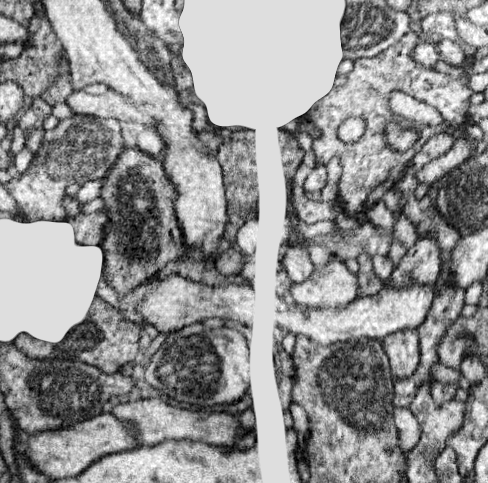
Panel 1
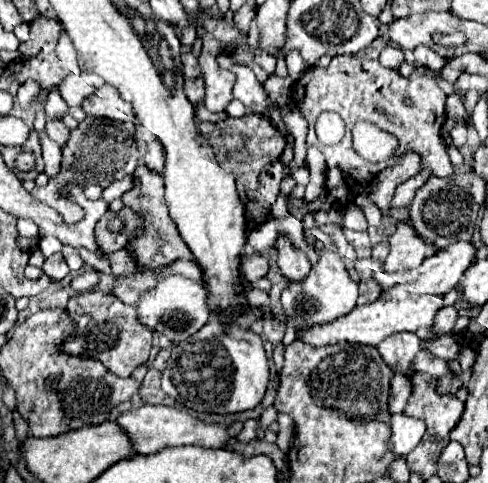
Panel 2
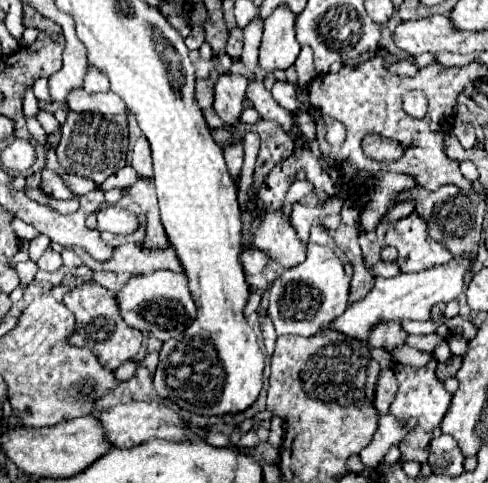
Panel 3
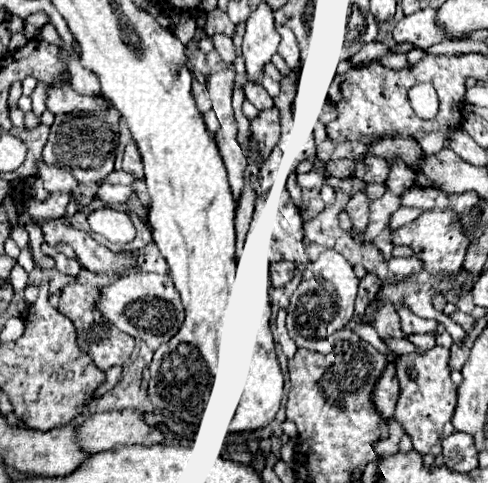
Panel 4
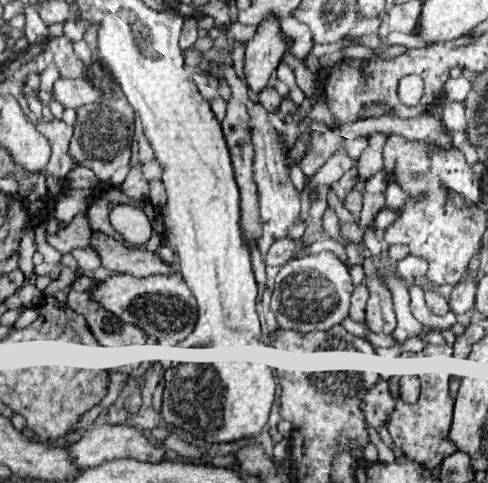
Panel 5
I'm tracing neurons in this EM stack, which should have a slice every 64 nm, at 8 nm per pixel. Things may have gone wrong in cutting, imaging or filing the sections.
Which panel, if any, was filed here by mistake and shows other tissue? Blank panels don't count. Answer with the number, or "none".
none

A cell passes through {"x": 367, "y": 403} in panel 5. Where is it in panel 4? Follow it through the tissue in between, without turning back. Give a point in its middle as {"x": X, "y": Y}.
{"x": 388, "y": 390}

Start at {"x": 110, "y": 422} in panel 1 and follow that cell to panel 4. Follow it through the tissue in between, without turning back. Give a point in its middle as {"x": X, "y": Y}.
{"x": 58, "y": 453}

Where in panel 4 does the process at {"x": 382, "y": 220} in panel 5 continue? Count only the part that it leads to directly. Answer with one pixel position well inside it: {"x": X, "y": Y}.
{"x": 406, "y": 215}

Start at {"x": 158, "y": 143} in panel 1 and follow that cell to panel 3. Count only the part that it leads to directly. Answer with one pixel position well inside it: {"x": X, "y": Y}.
{"x": 142, "y": 158}

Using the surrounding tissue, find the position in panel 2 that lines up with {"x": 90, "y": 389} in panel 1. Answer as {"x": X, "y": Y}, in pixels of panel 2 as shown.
{"x": 105, "y": 395}

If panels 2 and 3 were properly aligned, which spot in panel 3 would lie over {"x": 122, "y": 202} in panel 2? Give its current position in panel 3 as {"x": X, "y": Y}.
{"x": 114, "y": 197}

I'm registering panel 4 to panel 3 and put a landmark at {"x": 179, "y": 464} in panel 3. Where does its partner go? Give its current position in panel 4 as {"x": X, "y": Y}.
{"x": 173, "y": 468}

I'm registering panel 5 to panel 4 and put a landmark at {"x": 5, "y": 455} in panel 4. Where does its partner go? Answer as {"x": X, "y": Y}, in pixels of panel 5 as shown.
{"x": 13, "y": 467}

